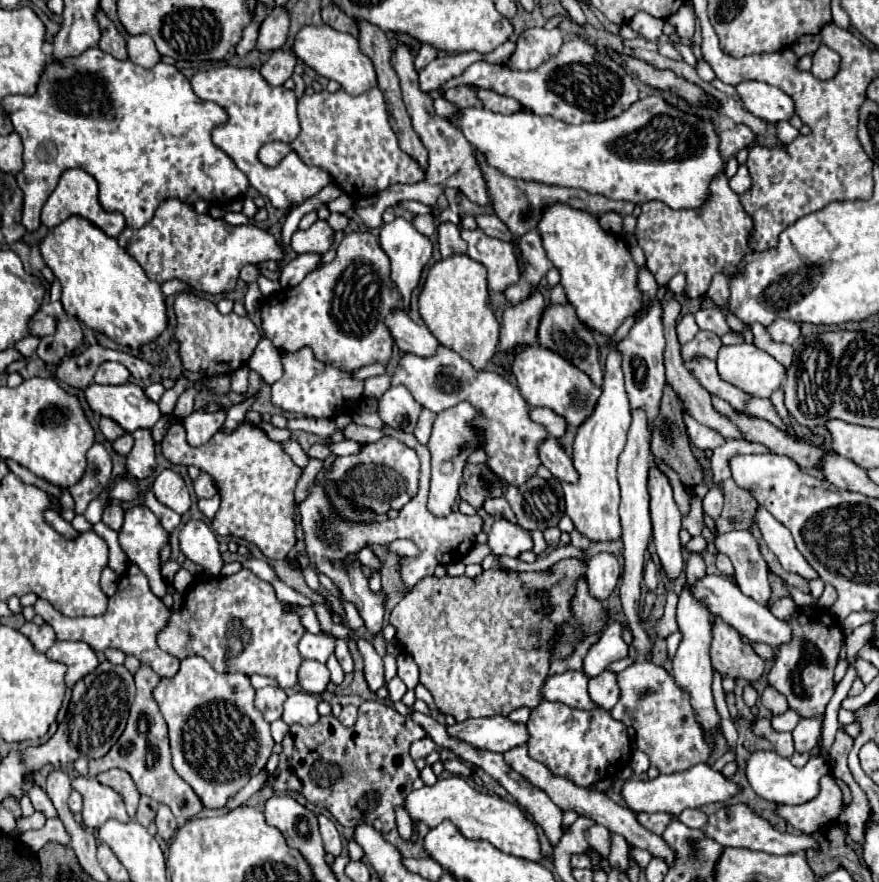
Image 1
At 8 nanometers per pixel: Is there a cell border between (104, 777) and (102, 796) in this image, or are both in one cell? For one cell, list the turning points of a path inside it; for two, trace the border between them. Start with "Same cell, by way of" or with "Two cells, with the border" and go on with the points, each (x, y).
Two cells, with the border (96, 778), (101, 784), (113, 788), (117, 794), (121, 795), (130, 820)

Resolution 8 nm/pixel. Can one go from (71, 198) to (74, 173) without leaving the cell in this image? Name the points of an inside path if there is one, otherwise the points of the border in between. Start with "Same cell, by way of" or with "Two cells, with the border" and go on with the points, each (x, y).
Same cell, by way of (73, 186)

